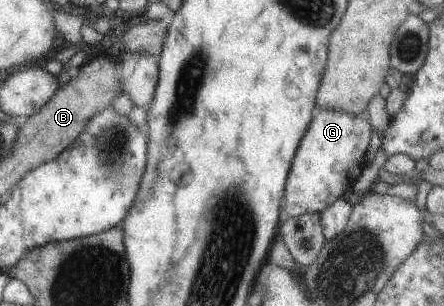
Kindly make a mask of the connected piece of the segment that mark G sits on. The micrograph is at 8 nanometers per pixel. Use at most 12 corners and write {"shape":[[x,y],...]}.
{"shape":[[317,107],[281,196],[321,213],[361,176],[374,127]]}

